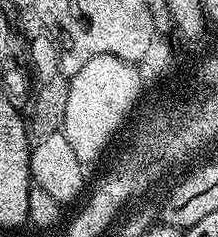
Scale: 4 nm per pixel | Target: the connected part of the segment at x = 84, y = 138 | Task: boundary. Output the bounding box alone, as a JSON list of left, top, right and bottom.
[61,55,145,165]

